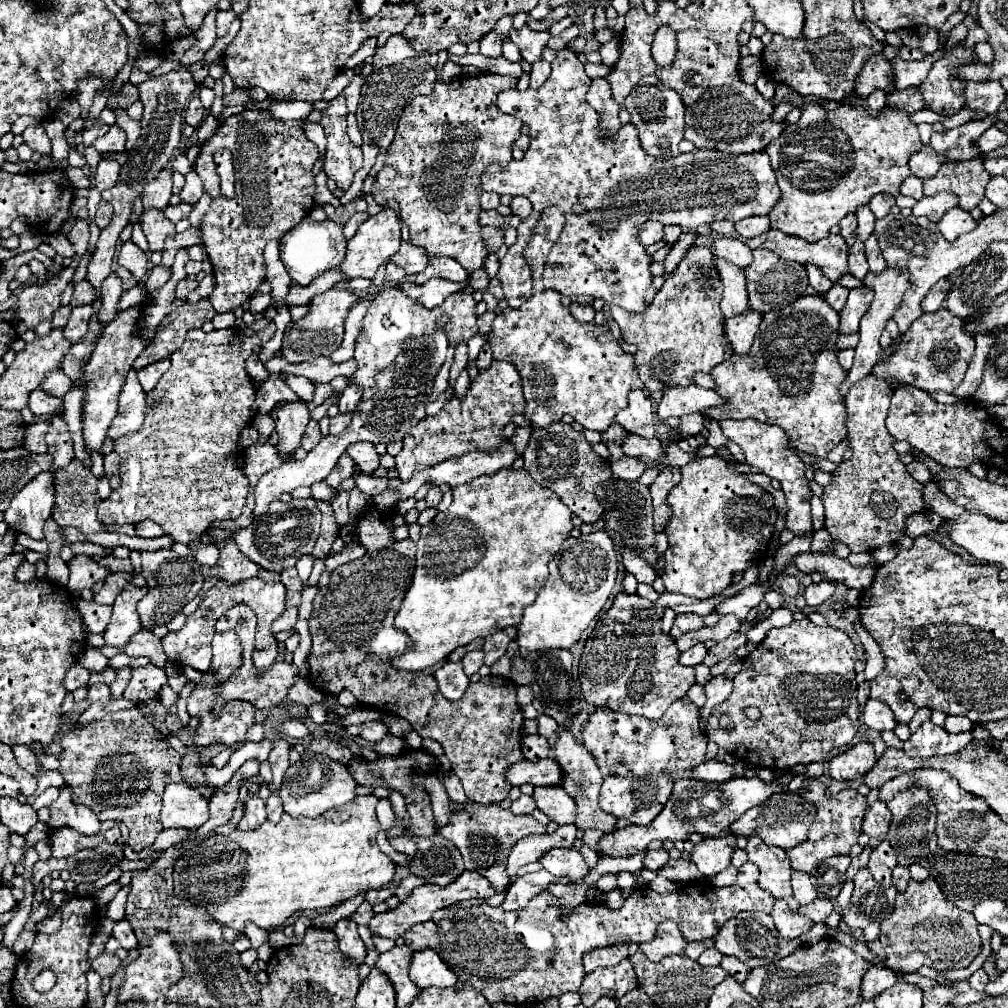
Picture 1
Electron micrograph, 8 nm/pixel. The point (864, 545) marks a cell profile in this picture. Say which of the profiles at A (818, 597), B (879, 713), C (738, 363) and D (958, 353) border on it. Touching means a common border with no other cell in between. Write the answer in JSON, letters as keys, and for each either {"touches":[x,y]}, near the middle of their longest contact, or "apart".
{"A":"apart","B":"apart","C":{"touches":[846,417]},"D":{"touches":[882,379]}}

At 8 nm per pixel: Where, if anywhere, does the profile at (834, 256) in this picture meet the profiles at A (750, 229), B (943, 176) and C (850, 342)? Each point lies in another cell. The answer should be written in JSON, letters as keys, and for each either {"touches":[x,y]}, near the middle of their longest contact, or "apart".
{"A":{"touches":[758,235]},"B":"apart","C":"apart"}

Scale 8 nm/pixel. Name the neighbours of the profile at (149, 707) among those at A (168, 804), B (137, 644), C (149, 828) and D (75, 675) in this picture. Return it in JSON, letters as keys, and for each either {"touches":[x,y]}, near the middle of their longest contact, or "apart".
{"A":"apart","B":{"touches":[157,665]},"C":{"touches":[144,714]},"D":"apart"}

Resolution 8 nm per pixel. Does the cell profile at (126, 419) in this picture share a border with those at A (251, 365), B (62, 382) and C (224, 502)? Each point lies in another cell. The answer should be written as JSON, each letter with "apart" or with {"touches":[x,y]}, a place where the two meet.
{"A":"apart","B":"apart","C":{"touches":[142,422]}}

